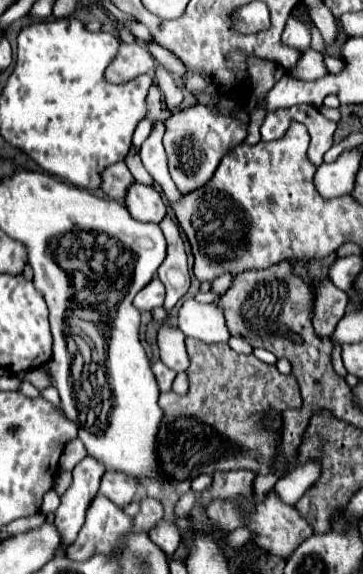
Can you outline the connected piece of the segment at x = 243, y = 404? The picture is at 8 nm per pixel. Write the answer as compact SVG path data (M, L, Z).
M188 337L186 349L192 357L188 395L160 395L164 417L158 429L158 461L162 461L162 469L176 483L204 473L234 469L250 469L266 475L272 469L280 435L268 431L260 423L258 413L262 415L270 407L278 411L298 409L302 401L296 379L278 373L276 365L266 365L254 355L234 353L226 343L208 345Z

